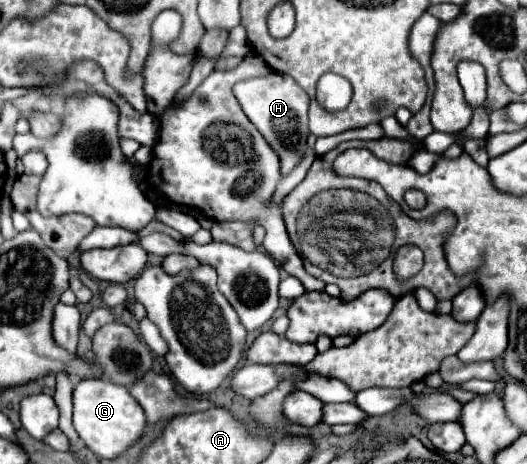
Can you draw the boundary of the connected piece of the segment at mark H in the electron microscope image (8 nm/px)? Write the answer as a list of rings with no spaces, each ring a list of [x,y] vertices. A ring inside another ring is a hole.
[[[270,71],[266,77],[246,79],[234,85],[234,95],[242,105],[246,117],[256,125],[256,129],[264,135],[268,145],[280,157],[280,173],[288,175],[304,157],[308,145],[308,95],[304,89],[290,77],[278,71]]]

